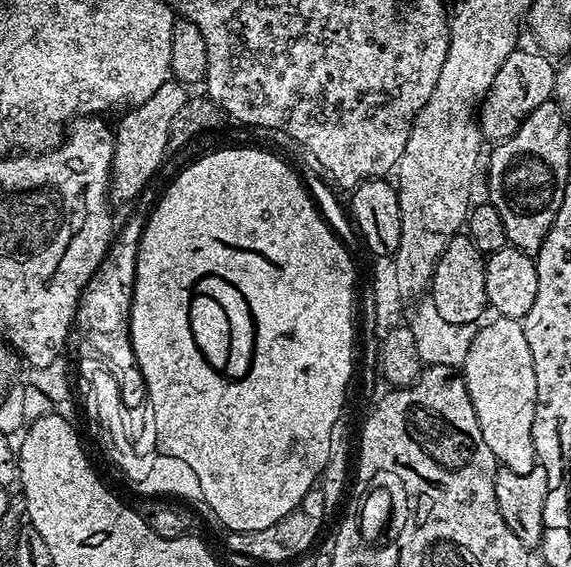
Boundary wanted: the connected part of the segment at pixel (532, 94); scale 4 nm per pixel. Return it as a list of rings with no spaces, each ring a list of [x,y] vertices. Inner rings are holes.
[[[519,48],[513,50],[500,64],[496,80],[492,80],[490,91],[480,103],[480,125],[483,139],[497,144],[508,140],[518,131],[520,124],[540,108],[540,104],[551,101],[555,63],[545,53]]]

